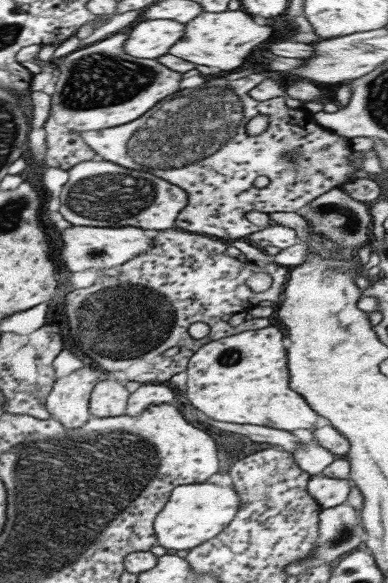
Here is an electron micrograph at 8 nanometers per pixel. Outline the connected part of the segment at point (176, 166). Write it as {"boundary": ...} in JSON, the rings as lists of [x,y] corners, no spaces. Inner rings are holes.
{"boundary":[[[266,68],[231,82],[221,82],[221,78],[209,78],[205,86],[197,86],[197,90],[181,90],[181,94],[175,92],[173,96],[165,98],[165,102],[157,102],[157,106],[149,108],[137,120],[105,130],[89,130],[79,136],[88,148],[103,160],[126,169],[150,170],[153,176],[185,190],[187,203],[175,217],[176,229],[227,242],[243,239],[261,229],[245,219],[247,212],[265,212],[267,215],[271,212],[297,212],[317,196],[353,179],[352,174],[358,162],[347,158],[349,154],[354,154],[348,139],[315,127],[314,119],[305,116],[302,106],[287,107],[283,96],[264,101],[251,99],[247,92],[264,78],[278,81],[277,73]],[[262,113],[267,115],[267,127],[257,136],[247,135],[245,124]],[[257,176],[266,176],[269,179],[268,186],[262,189],[253,186],[253,180]]]}

